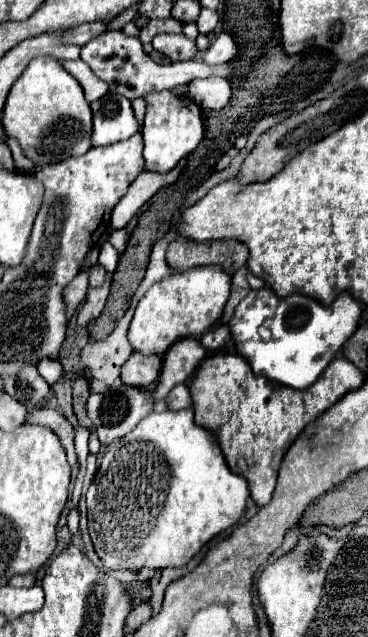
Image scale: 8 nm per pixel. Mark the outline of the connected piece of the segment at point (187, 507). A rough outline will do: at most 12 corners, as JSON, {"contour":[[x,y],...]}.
{"contour":[[192,408],[108,446],[86,494],[106,570],[186,566],[242,518]]}

